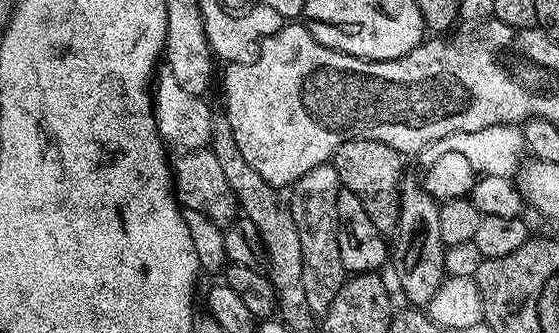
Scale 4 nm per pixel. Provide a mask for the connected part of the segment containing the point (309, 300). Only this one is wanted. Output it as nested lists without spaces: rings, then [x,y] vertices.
[[[331,161],[310,168],[290,187],[290,209],[302,250],[302,288],[306,292],[306,305],[316,316],[325,314],[346,276],[336,239],[336,200],[341,189],[340,177]]]

